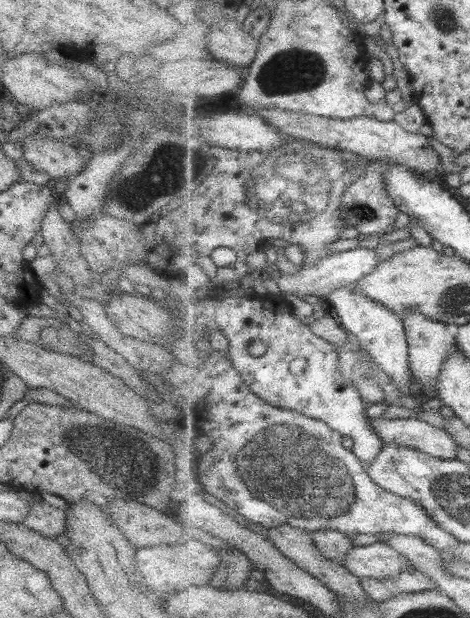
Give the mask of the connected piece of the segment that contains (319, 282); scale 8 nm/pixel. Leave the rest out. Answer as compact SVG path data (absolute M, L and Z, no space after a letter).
M356 247L352 250L336 252L330 257L316 263L316 265L302 266L298 275L279 275L278 284L282 289L281 296L284 297L288 293L293 295L312 295L326 302L328 295L342 287L353 286L365 277L374 273L376 267L380 265L380 258L374 249Z

